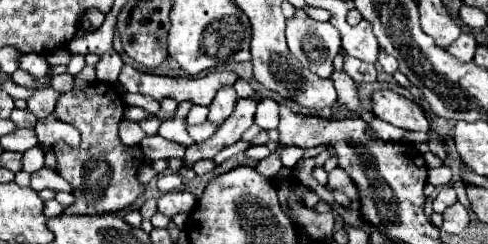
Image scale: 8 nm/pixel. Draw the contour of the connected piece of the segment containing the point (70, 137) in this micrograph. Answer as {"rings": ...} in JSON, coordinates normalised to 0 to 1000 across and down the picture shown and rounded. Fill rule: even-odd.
{"rings":[[[111,459],[90,492],[76,500],[72,541],[78,582],[96,607],[92,623],[92,676],[115,701],[117,668],[111,631],[111,594],[121,578],[131,578],[148,602],[160,598],[166,582],[162,541],[143,508],[119,496]]]}

